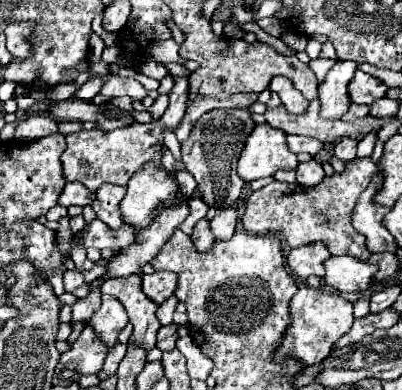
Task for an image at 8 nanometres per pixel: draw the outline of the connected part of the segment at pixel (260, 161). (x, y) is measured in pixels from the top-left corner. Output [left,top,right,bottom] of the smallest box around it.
[238,123,298,181]

